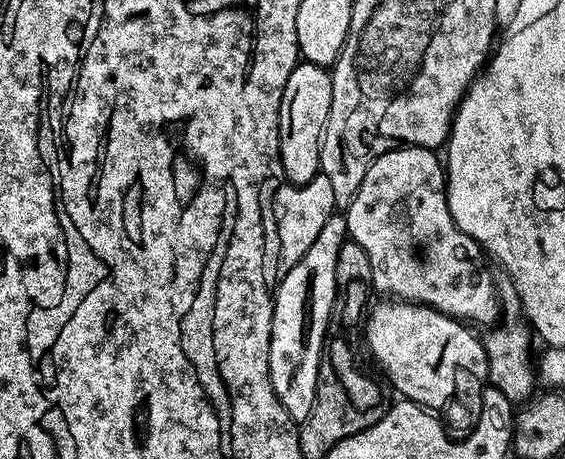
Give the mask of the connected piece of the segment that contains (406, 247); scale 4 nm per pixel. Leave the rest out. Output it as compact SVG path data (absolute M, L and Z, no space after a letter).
M400 144L373 159L358 185L357 194L346 207L348 238L362 244L362 252L370 256L370 286L375 293L377 290L380 296L391 296L402 302L429 306L451 318L473 318L478 325L488 328L502 314L498 286L495 281L492 283L492 274L488 271L489 263L481 246L462 233L450 216L446 170L441 159L439 162L436 157L437 151Z

